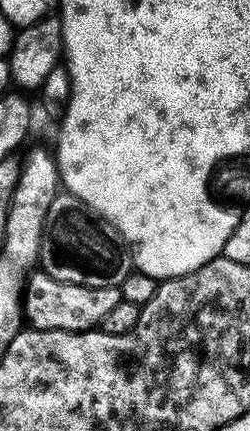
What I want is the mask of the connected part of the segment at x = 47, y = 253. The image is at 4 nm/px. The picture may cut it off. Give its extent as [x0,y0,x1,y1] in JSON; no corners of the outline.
[38,192,132,287]

